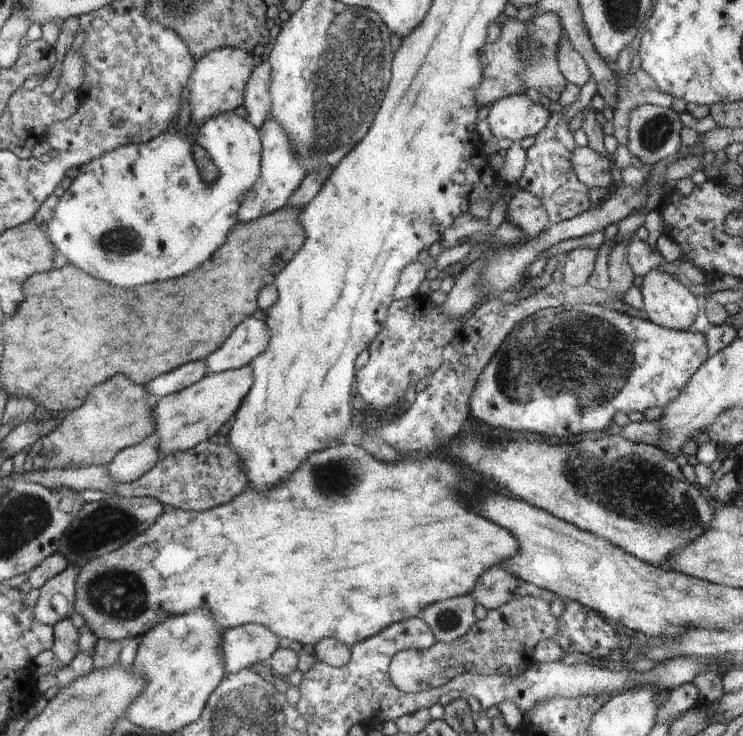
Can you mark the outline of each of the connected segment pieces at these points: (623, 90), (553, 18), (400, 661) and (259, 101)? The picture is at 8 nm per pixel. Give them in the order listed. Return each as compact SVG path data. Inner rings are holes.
M639 68L638 70L631 69L624 77L620 77L619 73L616 73L619 78L619 102L614 112L614 139L619 146L627 146L629 140L629 132L626 130L629 122L630 112L636 107L641 105L657 105L665 108L671 108L673 98L667 93L660 90L659 86L655 84L650 76L644 70Z
M556 13L538 14L529 22L520 22L518 18L506 20L497 42L486 44L480 52L483 83L475 91L476 105L491 106L508 96L526 95L530 88L536 90L542 97L557 102L568 84L560 73L559 62L556 62L558 42L562 38L561 20ZM548 34L550 40L546 40Z
M514 597L503 607L489 609L483 620L476 622L464 637L458 638L452 643L436 643L433 647L424 650L400 651L391 661L391 682L401 692L420 694L427 690L444 688L447 683L452 683L465 674L521 676L532 668L532 664L536 664L534 655L537 645L541 641L554 639L558 633L559 618L555 618L550 613L551 603L544 601L542 597ZM532 618L536 618L536 624L526 624Z
M268 61L256 66L247 81L246 91L243 93L242 104L248 114L248 123L256 129L262 128L271 116L271 99L269 98L269 79L271 67Z

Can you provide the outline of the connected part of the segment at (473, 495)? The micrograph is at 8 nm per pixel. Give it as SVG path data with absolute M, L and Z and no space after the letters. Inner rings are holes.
M344 443L330 444L329 447L320 451L316 451L312 456L308 456L308 460L302 464L292 476L288 476L286 480L282 480L278 486L272 486L270 490L266 492L256 492L254 487L244 490L239 496L236 496L232 501L224 505L216 506L215 508L209 509L208 511L192 511L190 509L184 511L181 509L174 509L167 507L164 512L159 516L159 519L155 521L147 530L148 532L142 532L140 535L136 536L136 540L130 540L128 544L124 544L123 547L118 548L116 551L110 552L99 558L90 560L89 563L86 563L84 567L79 570L79 574L75 583L75 598L73 599L74 611L80 615L84 621L86 621L86 626L98 637L98 639L108 639L111 641L121 640L125 641L130 637L143 637L147 635L149 631L152 631L152 628L162 625L167 619L170 619L174 616L188 615L188 612L196 610L196 608L206 608L209 612L212 612L211 616L213 620L218 624L222 629L230 629L233 627L240 627L249 623L260 624L264 626L267 630L270 630L275 634L276 637L288 638L288 640L296 641L302 643L302 645L312 645L313 647L316 644L319 644L324 639L338 640L338 642L346 644L348 647L362 643L364 640L371 639L372 636L379 635L381 631L387 627L391 627L392 624L404 621L408 618L419 617L422 615L422 611L425 607L428 607L432 603L439 603L442 600L450 599L451 597L468 595L471 591L475 591L476 584L479 581L479 577L483 575L488 568L497 567L498 564L503 562L504 559L508 559L515 555L519 551L519 542L516 541L514 536L511 536L506 529L501 528L498 524L491 522L490 520L484 519L482 516L479 516L478 513L473 512L473 502L476 499L479 499L483 494L478 490L482 486L478 486L476 482L468 482L466 478L462 478L454 466L450 462L444 462L444 460L432 460L432 458L426 458L426 454L421 454L420 456L402 456L399 461L395 464L386 464L384 462L378 461L371 454L366 452L360 445L348 445Z

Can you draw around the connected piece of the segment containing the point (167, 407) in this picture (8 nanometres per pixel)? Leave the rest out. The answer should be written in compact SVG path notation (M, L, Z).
M248 365L222 373L210 373L182 391L154 400L151 408L155 421L153 439L158 442L159 450L165 455L186 451L210 438L230 416L234 416L234 412L239 411L244 398L254 386L251 373Z

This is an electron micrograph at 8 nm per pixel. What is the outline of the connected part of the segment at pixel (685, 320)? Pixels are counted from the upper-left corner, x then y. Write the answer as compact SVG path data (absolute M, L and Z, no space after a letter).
M653 269L644 278L641 290L644 310L653 324L674 331L690 331L698 304L686 286Z

